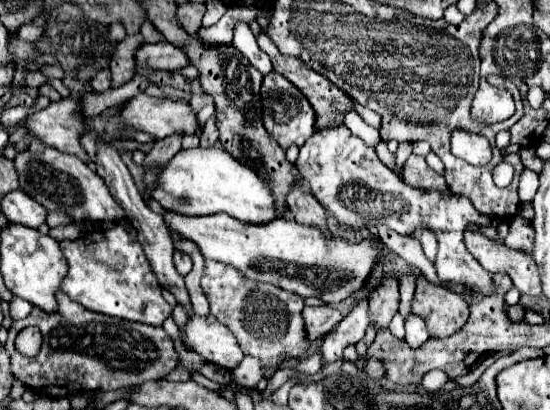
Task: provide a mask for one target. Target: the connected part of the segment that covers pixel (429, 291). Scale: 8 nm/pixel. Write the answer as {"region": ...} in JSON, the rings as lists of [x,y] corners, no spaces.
{"region":[[[426,277],[416,283],[416,293],[412,301],[412,313],[424,317],[430,337],[448,337],[458,331],[468,317],[470,305],[456,293],[432,285]]]}

